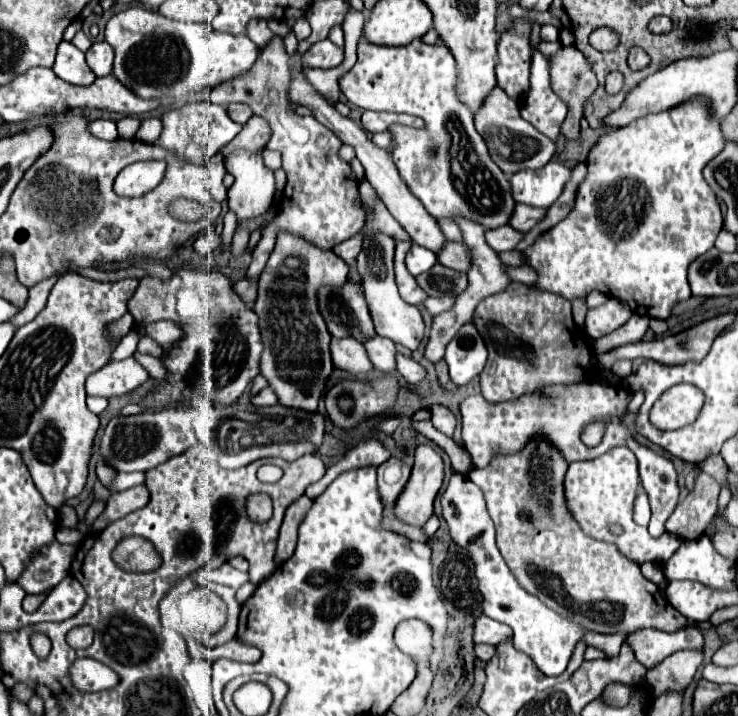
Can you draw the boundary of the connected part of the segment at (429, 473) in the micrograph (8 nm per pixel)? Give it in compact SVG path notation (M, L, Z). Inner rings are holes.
M427 444L417 446L411 476L395 502L395 516L411 526L423 526L433 514L433 500L443 482L443 460Z

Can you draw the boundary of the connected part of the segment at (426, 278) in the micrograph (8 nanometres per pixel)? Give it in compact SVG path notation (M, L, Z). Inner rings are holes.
M435 264L429 272L423 272L417 276L417 284L429 296L453 296L455 298L467 288L467 274L441 268L441 264Z

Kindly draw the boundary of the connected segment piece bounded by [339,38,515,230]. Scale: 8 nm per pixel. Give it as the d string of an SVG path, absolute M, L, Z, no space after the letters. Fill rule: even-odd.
M365 38L359 40L357 46L357 62L355 66L339 80L341 92L347 96L347 100L359 108L367 110L385 110L385 112L403 112L403 114L415 114L421 116L425 122L425 128L419 130L401 130L401 136L393 136L395 148L391 152L393 162L411 190L415 198L421 200L421 204L427 208L427 212L435 218L453 218L457 212L463 218L475 220L483 224L485 230L505 226L511 218L511 212L515 208L515 200L511 198L511 186L507 184L505 174L499 170L499 166L491 160L485 140L477 134L473 126L473 112L459 100L457 84L459 74L455 66L455 58L451 56L449 48L443 44L423 44L421 40L413 40L407 46L377 46L369 44ZM429 146L435 148L435 152L429 156Z

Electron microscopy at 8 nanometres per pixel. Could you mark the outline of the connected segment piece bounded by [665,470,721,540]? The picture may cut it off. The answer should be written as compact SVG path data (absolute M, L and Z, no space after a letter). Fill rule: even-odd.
M699 470L693 490L685 496L685 500L679 502L679 508L675 508L671 520L665 524L669 534L675 534L683 540L694 540L705 533L711 518L711 498L717 498L715 490L711 492L711 486L715 486L717 492L721 490L713 476Z

